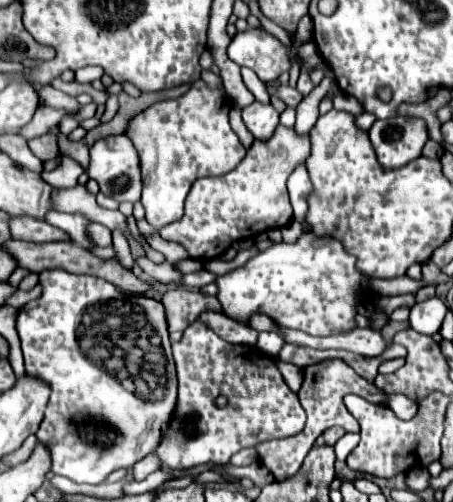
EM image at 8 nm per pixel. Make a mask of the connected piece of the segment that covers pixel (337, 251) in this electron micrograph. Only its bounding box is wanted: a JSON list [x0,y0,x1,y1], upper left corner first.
[216,165,374,337]

